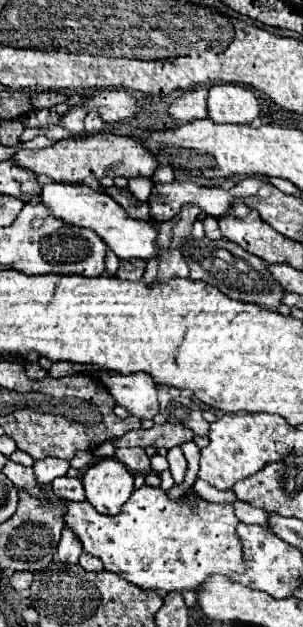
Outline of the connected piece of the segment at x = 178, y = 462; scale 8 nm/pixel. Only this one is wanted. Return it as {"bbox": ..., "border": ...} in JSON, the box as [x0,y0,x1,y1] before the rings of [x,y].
{"bbox":[166,448,186,484],"border":[[[172,448],[172,450],[168,450],[166,458],[170,462],[170,472],[172,472],[174,482],[182,484],[184,476],[186,476],[186,458],[184,458],[182,450],[180,448]]]}

